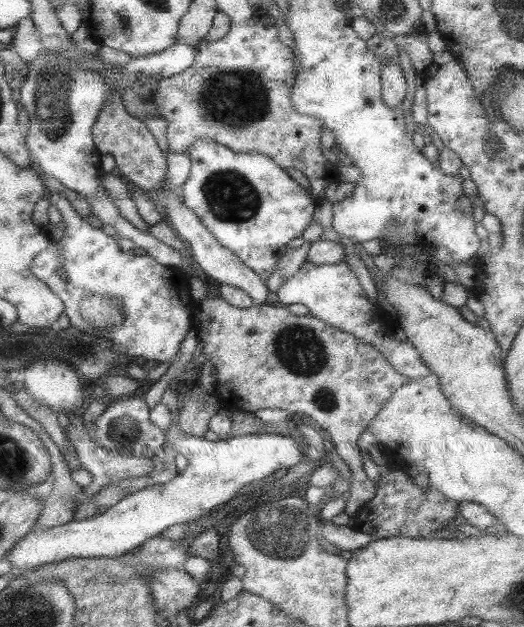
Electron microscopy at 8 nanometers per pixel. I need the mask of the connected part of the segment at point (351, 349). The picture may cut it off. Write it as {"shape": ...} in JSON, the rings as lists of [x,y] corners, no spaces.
{"shape":[[[210,296],[201,301],[198,307],[198,354],[203,354],[215,366],[217,384],[213,396],[227,411],[234,409],[255,414],[270,407],[274,410],[285,410],[298,417],[299,421],[321,426],[329,434],[335,452],[351,469],[350,490],[343,512],[353,518],[375,496],[377,488],[363,470],[357,440],[379,410],[383,409],[391,393],[406,382],[404,377],[396,372],[387,358],[373,346],[363,343],[353,334],[349,335],[318,318],[313,318],[310,314],[297,316],[288,308],[269,304],[255,304],[240,309],[231,306],[223,297]]]}

